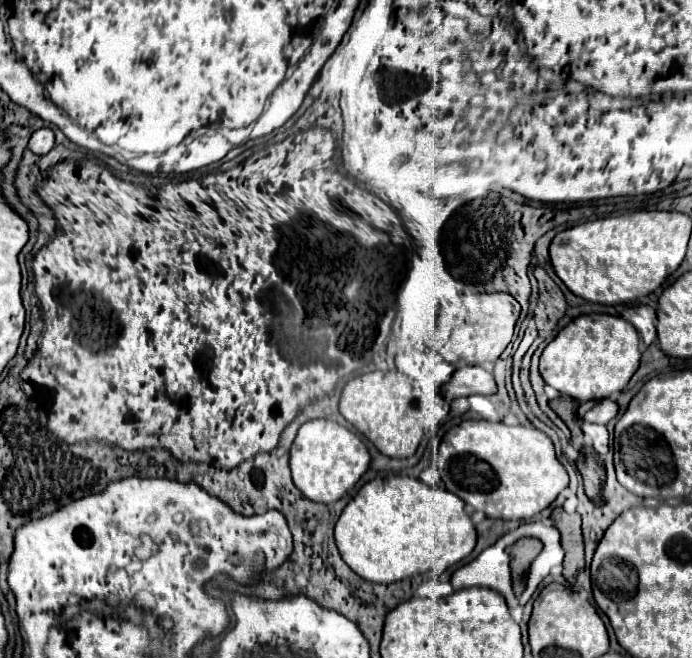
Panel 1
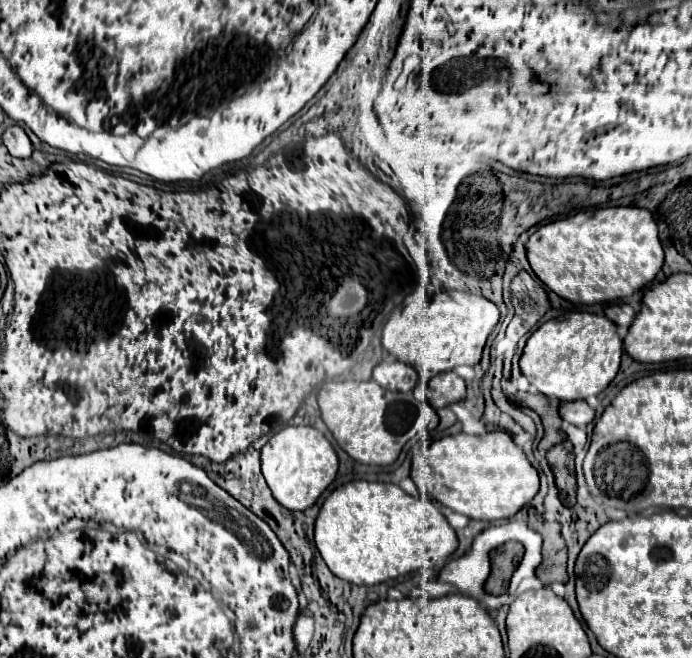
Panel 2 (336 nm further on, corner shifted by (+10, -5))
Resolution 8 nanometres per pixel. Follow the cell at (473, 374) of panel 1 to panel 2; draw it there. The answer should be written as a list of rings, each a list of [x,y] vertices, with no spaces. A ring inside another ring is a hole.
[[[448,371],[448,373],[434,375],[430,379],[428,387],[424,389],[424,393],[426,393],[426,401],[434,409],[440,409],[440,407],[446,407],[450,403],[464,399],[466,397],[466,385],[464,385],[462,377],[458,377],[454,371]]]

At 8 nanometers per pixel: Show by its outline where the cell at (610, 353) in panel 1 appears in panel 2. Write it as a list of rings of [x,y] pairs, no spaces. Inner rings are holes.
[[[574,311],[563,319],[554,318],[542,323],[526,341],[520,357],[522,375],[546,397],[556,397],[561,402],[588,399],[602,393],[616,377],[622,357],[622,339],[616,333],[616,325],[605,315]]]

